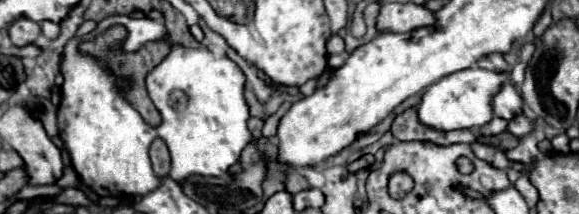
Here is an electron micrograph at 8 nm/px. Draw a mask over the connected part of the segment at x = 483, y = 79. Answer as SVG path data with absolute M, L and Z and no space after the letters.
M469 67L467 71L457 71L455 75L447 75L443 79L439 79L437 83L429 85L423 95L421 101L417 105L417 115L419 121L423 125L427 125L429 129L435 131L453 131L453 129L479 129L485 123L491 121L493 113L491 113L491 97L499 91L499 87L507 81L507 75L491 75L491 71L481 69L481 67Z

